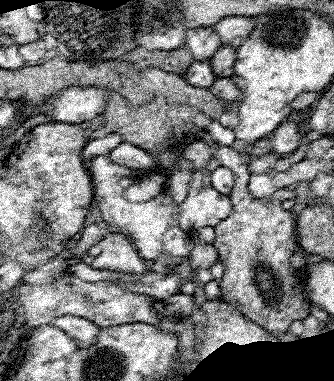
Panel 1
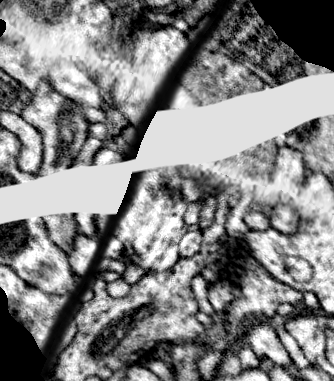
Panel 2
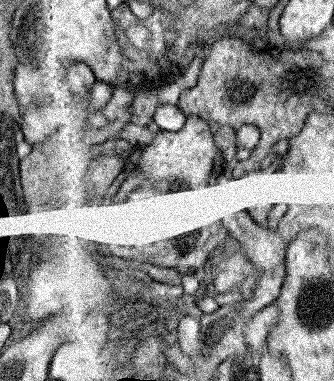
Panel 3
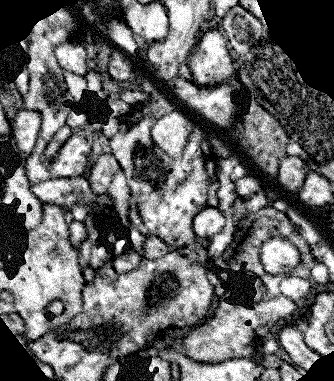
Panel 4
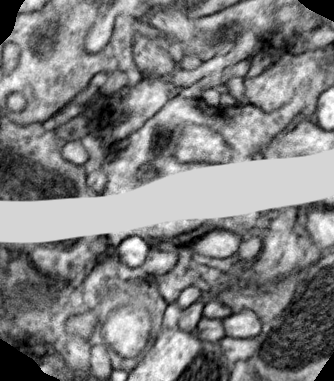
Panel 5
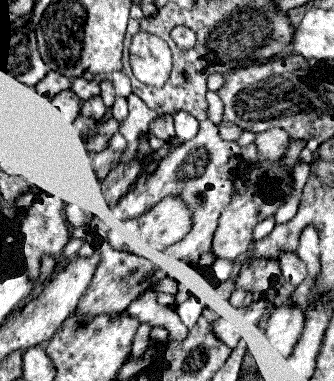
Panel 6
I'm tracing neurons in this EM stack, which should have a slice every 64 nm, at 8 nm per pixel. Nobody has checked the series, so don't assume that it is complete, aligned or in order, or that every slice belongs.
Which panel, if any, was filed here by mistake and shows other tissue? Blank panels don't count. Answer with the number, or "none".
none

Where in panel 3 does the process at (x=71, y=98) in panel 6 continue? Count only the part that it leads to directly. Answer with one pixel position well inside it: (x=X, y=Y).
(x=37, y=125)

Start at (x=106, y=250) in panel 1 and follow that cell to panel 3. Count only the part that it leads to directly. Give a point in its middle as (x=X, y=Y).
(x=234, y=270)

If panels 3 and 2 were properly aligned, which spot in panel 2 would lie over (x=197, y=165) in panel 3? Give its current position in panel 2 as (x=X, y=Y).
(x=144, y=241)

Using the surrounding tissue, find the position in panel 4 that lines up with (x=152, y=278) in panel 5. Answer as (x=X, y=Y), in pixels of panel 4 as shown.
(x=240, y=212)

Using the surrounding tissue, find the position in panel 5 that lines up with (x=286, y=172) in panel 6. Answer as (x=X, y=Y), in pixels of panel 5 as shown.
(x=83, y=116)

